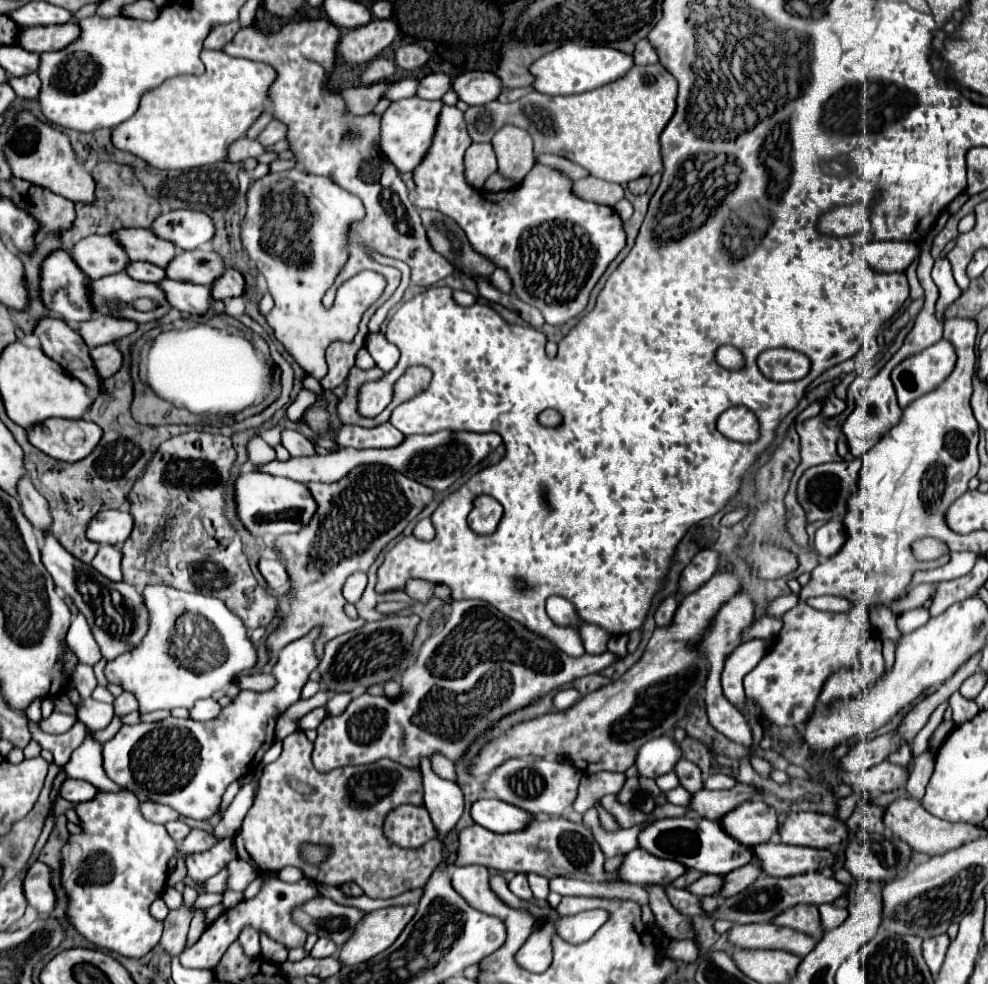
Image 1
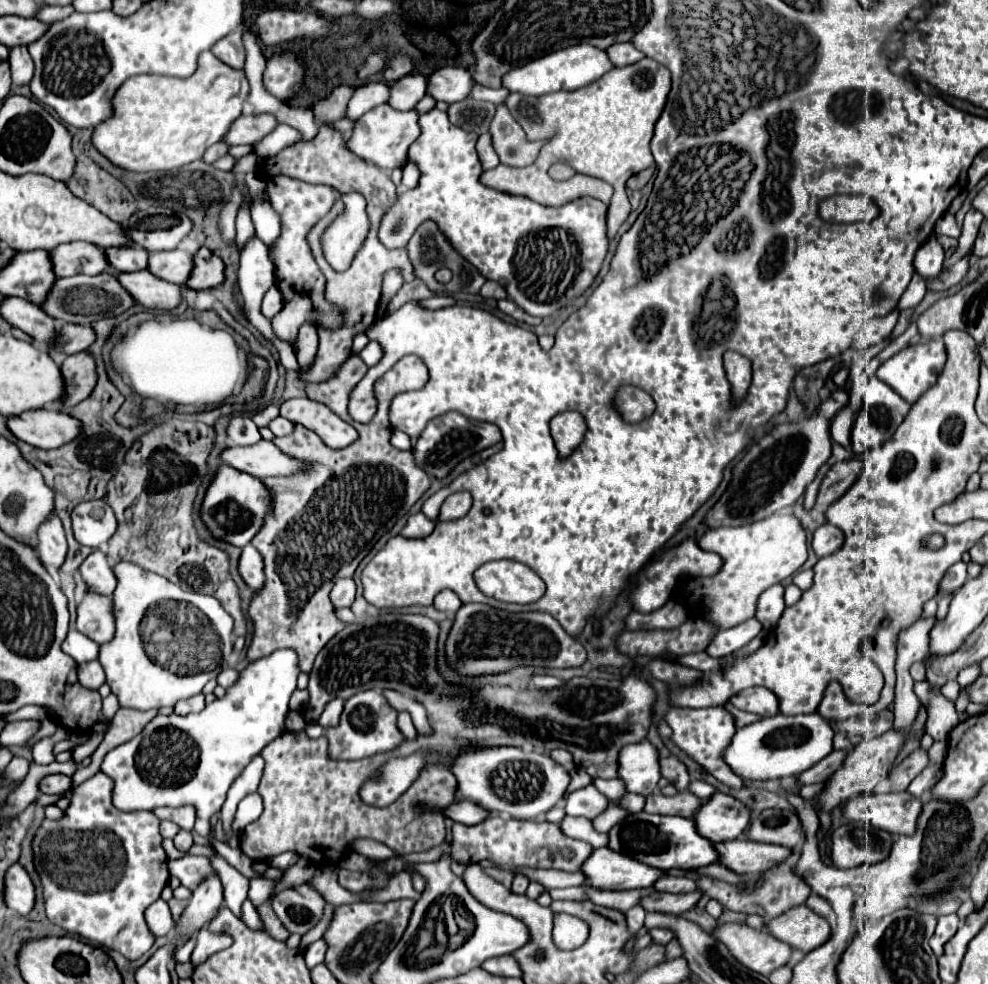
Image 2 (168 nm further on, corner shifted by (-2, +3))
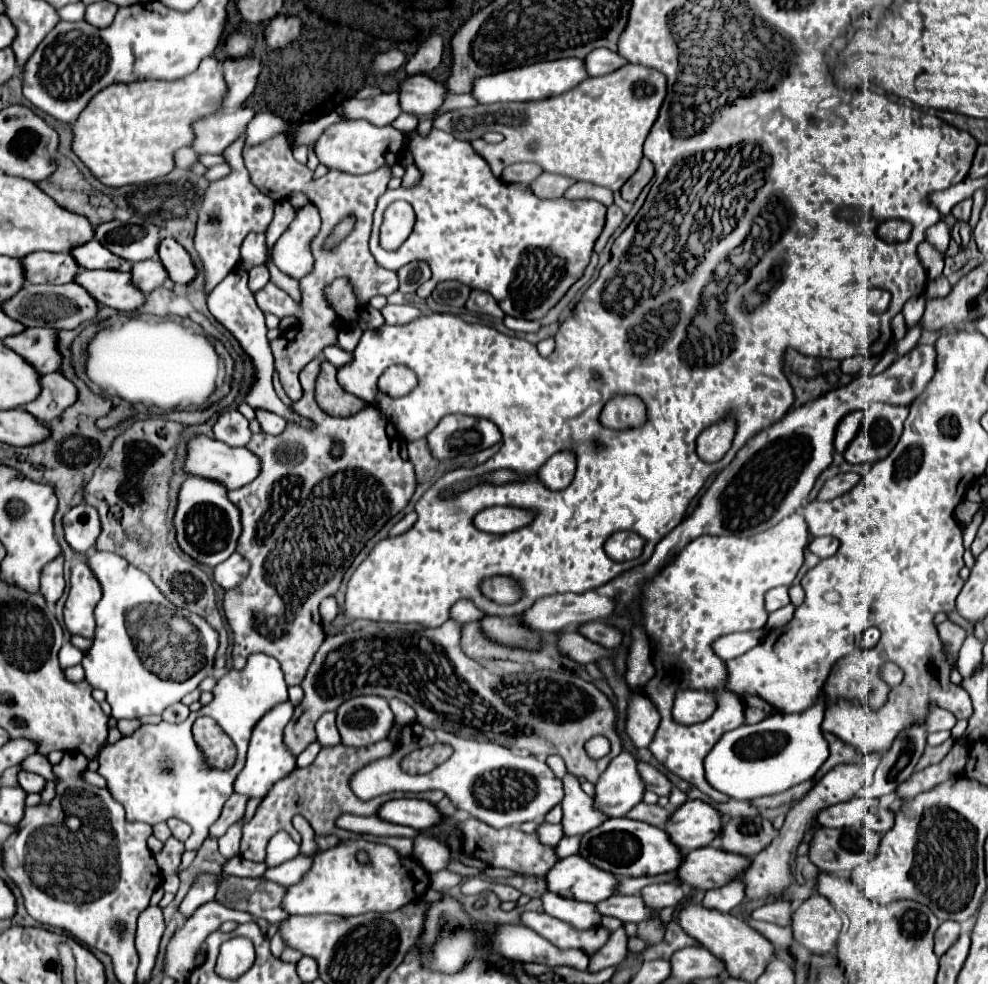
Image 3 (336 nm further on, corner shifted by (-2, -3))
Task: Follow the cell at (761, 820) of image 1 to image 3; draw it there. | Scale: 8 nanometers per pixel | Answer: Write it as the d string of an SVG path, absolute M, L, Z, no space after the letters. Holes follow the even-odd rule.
M688 801L670 817L666 831L682 851L694 851L720 837L722 815L704 801Z

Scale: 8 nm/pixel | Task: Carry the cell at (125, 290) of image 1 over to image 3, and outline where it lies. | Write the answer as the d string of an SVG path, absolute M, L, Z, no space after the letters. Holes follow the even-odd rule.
M78 283L70 285L24 285L18 291L18 297L12 297L2 305L2 309L18 321L24 321L26 327L52 327L52 329L76 329L86 321L94 321L100 303Z

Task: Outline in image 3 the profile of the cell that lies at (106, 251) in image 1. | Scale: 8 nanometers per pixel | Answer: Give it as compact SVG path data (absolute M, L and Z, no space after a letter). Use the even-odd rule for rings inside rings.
M30 253L30 257L22 259L22 265L26 265L28 283L70 283L82 271L70 253Z

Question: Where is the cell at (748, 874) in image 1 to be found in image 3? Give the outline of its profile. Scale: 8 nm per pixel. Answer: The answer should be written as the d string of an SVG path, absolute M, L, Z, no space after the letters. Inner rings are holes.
M618 895L610 897L610 901L602 901L596 905L596 909L602 915L618 917L622 923L640 923L648 921L654 915L654 909L650 909L640 895Z

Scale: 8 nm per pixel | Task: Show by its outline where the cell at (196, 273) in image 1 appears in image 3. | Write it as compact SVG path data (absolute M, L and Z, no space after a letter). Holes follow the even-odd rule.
M150 259L150 261L134 263L132 275L134 275L134 283L144 293L152 293L156 287L162 287L164 281L168 279L166 267L162 265L160 259Z

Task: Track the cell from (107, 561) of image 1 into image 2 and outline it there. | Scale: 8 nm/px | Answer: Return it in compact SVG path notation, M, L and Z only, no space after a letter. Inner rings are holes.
M100 549L90 553L82 561L78 571L80 571L82 583L86 585L88 591L94 591L98 595L110 595L116 589L116 577L110 569L106 553L102 553Z

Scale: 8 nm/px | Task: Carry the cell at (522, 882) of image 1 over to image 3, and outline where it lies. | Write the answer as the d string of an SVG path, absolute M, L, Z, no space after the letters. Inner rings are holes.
M496 883L496 885L492 887L492 891L498 893L498 897L500 897L502 901L518 901L520 895L522 895L518 889L514 889L514 887L510 887L510 885L502 885L502 883Z

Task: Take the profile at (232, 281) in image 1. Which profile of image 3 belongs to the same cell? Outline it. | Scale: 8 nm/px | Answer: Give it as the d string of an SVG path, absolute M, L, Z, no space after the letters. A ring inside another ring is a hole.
M166 237L162 239L162 245L158 247L160 261L166 265L166 271L170 273L170 279L180 285L188 285L194 281L198 269L194 267L194 261L190 253L174 239Z

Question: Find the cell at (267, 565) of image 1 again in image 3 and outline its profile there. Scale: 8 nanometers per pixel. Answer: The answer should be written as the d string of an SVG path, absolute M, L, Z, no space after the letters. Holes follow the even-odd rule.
M232 553L224 563L214 567L214 581L224 589L234 589L242 583L242 579L246 579L248 571L248 559L244 559L240 553Z

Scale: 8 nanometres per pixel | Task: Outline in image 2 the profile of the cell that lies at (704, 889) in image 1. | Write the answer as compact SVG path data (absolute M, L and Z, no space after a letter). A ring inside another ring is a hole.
M662 877L654 883L654 889L664 893L692 893L696 891L696 883L688 877Z

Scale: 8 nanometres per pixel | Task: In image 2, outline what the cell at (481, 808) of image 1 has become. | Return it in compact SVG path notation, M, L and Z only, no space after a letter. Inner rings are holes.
M458 801L458 803L450 803L450 807L446 807L446 811L442 811L442 815L446 815L448 819L456 821L456 823L464 823L464 825L476 825L482 819L488 817L488 811L484 811L482 807L478 807L476 803L470 801Z

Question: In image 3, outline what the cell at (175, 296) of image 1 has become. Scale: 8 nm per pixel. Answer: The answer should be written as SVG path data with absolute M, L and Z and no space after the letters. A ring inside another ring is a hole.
M88 271L78 273L78 281L88 289L90 295L98 297L102 305L114 307L118 311L134 313L146 305L146 293L132 283L130 273L122 271Z

